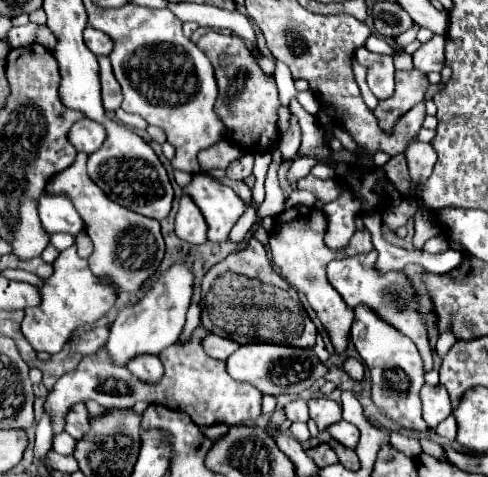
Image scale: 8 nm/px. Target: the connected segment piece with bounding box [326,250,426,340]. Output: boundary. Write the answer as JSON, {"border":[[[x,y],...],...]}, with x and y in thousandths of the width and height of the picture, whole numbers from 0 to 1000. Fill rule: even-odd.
{"border":[[[762,524],[758,532],[717,537],[717,541],[705,541],[705,545],[680,545],[668,562],[672,591],[689,604],[689,612],[705,625],[705,633],[717,646],[725,646],[730,637],[762,642],[762,650],[770,650],[791,675],[803,675],[803,683],[811,683],[836,709],[869,713],[873,709],[873,688],[852,658],[848,612],[844,612],[832,579],[824,570],[770,574],[766,549],[770,549],[770,524]]]}

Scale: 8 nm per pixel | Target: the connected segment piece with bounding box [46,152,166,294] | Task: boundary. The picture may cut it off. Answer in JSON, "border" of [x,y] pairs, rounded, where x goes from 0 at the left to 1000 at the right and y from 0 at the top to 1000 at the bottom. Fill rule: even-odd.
{"border":[[[164,319],[156,327],[156,340],[139,352],[127,356],[123,365],[115,365],[115,373],[107,373],[107,382],[98,382],[94,398],[102,411],[111,407],[131,407],[143,415],[143,423],[152,428],[152,436],[160,440],[160,449],[168,453],[172,470],[176,470],[176,491],[184,495],[184,503],[193,507],[193,528],[180,541],[180,558],[184,566],[205,579],[205,574],[221,574],[254,612],[283,612],[291,604],[291,595],[324,566],[332,541],[336,541],[336,499],[328,491],[328,465],[311,461],[311,457],[295,457],[279,444],[266,444],[258,436],[250,436],[246,428],[230,423],[176,365],[176,323]]]}

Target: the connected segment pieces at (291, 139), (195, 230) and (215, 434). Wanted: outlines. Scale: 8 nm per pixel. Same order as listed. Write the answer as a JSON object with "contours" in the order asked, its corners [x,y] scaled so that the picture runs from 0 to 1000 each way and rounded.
{"contours":[[[[598,243],[598,273],[574,289],[574,319],[586,335],[598,335],[615,310],[615,264],[607,243]]],[[[377,407],[369,419],[369,436],[361,444],[361,470],[357,470],[361,495],[389,512],[414,512],[422,507],[422,461],[410,449],[406,432]]],[[[436,889],[434,893],[422,893],[414,897],[414,908],[422,918],[443,927],[451,918],[457,918],[469,901],[469,893],[461,889]]]]}

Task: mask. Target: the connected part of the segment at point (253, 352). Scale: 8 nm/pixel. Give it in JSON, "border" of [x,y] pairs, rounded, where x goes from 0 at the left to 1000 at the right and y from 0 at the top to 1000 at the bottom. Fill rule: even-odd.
{"border":[[[500,721],[463,755],[463,780],[488,797],[508,801],[529,813],[537,826],[570,830],[570,826],[619,826],[635,818],[656,792],[668,792],[676,771],[656,759],[639,730],[607,730],[607,725],[574,725],[574,721]]]}

